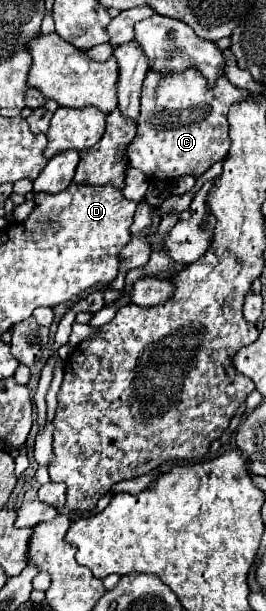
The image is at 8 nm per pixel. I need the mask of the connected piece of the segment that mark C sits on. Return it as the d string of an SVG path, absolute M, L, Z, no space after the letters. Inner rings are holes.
M148 70L142 86L142 108L136 126L136 136L130 144L128 158L130 164L146 174L146 178L154 184L172 182L180 176L192 174L202 176L214 162L220 162L228 156L230 138L228 138L228 112L236 102L250 98L248 90L236 88L228 82L228 78L220 78L214 90L206 90L206 80L198 74L198 70L186 70L182 74L168 74L166 78L158 78L152 70Z

